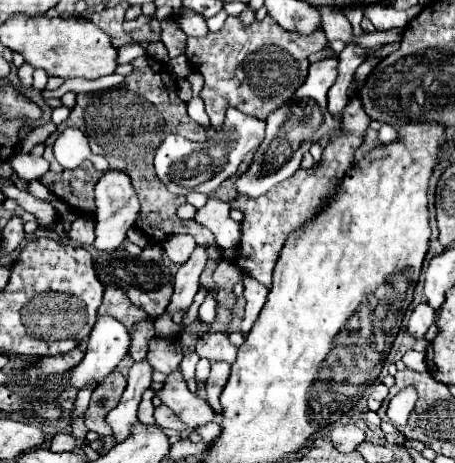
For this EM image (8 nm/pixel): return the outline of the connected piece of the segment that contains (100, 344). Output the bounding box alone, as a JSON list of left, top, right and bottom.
[69,317,131,391]

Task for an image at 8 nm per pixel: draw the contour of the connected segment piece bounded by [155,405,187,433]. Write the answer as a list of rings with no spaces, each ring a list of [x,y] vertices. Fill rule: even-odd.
[[[159,405],[159,407],[155,409],[155,421],[157,421],[157,425],[163,427],[163,429],[175,429],[175,431],[179,431],[179,433],[183,433],[183,431],[187,429],[185,425],[181,425],[179,417],[175,417],[175,413],[171,413],[171,409],[169,409],[167,405]]]

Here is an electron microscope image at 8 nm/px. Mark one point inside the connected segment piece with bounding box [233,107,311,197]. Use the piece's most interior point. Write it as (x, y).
(266, 171)

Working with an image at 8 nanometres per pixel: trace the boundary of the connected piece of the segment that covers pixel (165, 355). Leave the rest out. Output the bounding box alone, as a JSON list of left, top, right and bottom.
[147,337,183,375]

